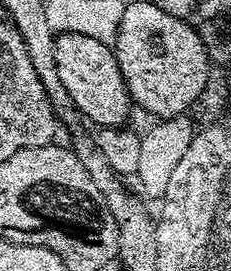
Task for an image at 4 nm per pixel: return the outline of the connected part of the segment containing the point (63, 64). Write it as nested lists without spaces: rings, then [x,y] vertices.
[[[56,34],[56,51],[54,60],[58,68],[58,77],[66,92],[70,92],[70,100],[77,111],[85,119],[97,122],[97,127],[123,127],[128,118],[130,99],[120,65],[116,59],[116,51],[102,40],[94,40],[81,34]]]

